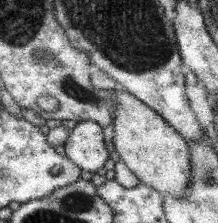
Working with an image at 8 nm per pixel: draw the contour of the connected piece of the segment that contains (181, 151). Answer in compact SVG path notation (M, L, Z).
M121 87L110 89L113 92L113 136L111 142L128 170L147 187L158 191L162 196L179 197L189 188L191 154L185 139L149 105L142 104Z

